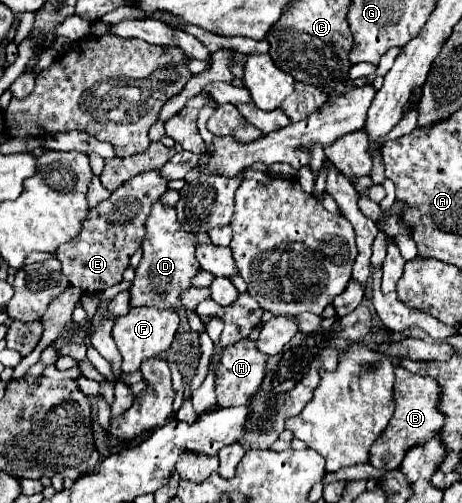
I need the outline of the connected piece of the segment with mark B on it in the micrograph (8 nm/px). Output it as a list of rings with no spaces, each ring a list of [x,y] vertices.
[[[403,367],[395,369],[395,415],[391,417],[391,427],[379,435],[377,443],[371,445],[371,465],[375,469],[397,469],[403,461],[403,455],[415,447],[427,443],[431,435],[439,433],[443,427],[443,415],[437,411],[441,389],[435,379],[421,377],[417,373],[411,373]]]

